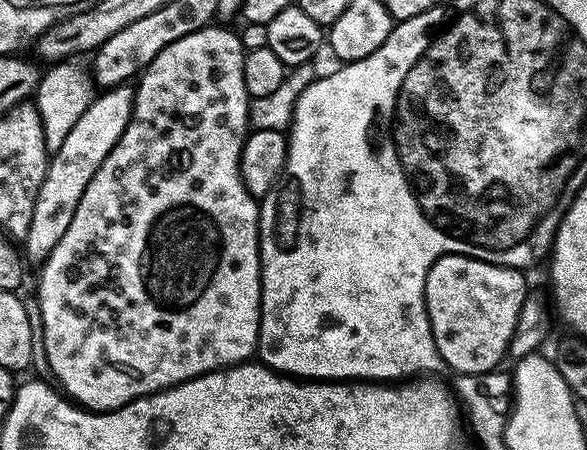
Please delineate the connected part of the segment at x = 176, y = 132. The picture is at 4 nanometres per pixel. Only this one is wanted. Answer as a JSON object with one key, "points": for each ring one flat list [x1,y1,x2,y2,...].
{"points":[[208,26,197,30,193,34,185,34,185,38,177,38,177,42,165,46,165,50,161,50,161,54,157,54,157,58,153,58,153,62,149,67,143,69,137,80,139,88,136,87,134,89,135,103,131,105,131,117,121,134,121,138,117,142,117,146,113,146,113,150,109,150,105,162,101,162,97,174,93,174,89,186,85,186,85,194,81,194,81,202,77,202,77,214,73,214,73,222,69,222,69,230,65,230,65,234,61,238,61,242,57,242,53,254,49,254,47,261,41,265,40,272,43,272,39,276,39,316,43,319,43,332,41,328,41,356,43,352,48,366,51,367,52,374,59,379,60,385,58,384,58,387,76,405,82,406,92,412,111,412,114,408,125,406,137,398,152,396,155,392,159,392,163,388,172,388,174,384,191,380,195,376,203,376,207,372,217,372,224,368,230,368,232,364,242,364,250,361,257,352,257,345,259,343,259,307,261,306,261,274,259,273,260,201,249,194,249,190,239,173,239,159,243,153,243,142,249,135,249,125,247,122,249,97,245,90,245,74,243,73,245,49,243,43,239,41,238,31,233,30,233,32,230,32,227,29,230,27,227,26,219,26,223,28,215,27]]}

